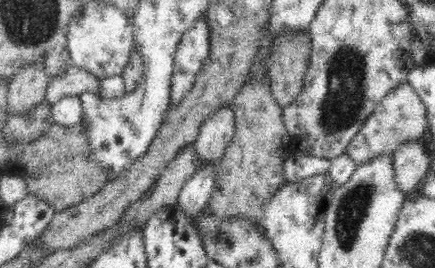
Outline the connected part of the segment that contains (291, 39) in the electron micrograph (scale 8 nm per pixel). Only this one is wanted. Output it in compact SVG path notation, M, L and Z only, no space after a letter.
M311 33L278 34L271 42L270 51L270 86L274 98L284 108L294 102L303 89L312 53Z

